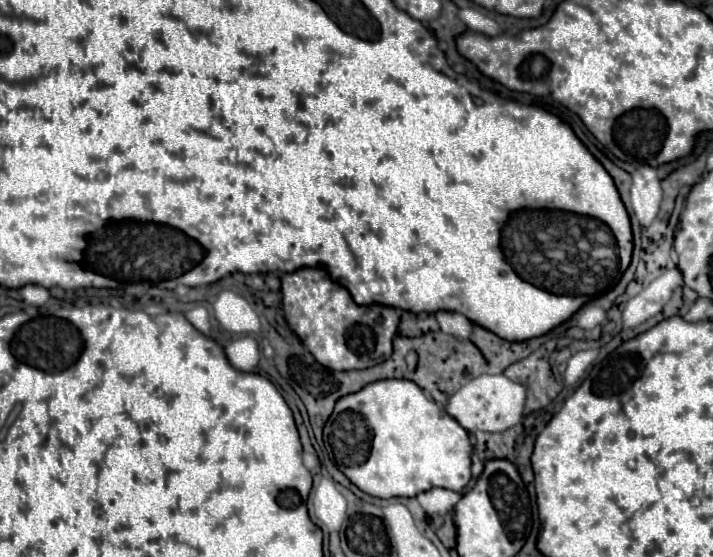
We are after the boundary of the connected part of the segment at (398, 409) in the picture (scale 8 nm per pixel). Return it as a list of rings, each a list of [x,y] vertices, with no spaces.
[[[380,380],[364,386],[356,394],[348,394],[338,400],[331,417],[323,428],[324,441],[329,443],[332,431],[332,450],[336,468],[362,492],[376,498],[416,496],[430,488],[446,488],[462,492],[472,480],[472,442],[470,434],[434,400],[428,400],[424,392],[408,380]]]

